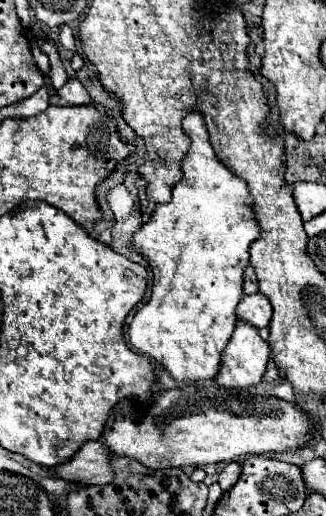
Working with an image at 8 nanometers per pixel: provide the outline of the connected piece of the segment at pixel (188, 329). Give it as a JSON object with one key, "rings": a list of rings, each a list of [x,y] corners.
{"rings":[[[190,111],[184,117],[182,129],[192,141],[186,157],[182,159],[182,181],[172,189],[170,203],[156,205],[150,221],[144,223],[134,233],[134,249],[138,251],[140,257],[148,261],[154,277],[152,277],[150,301],[136,311],[128,327],[128,337],[136,351],[150,355],[160,365],[170,369],[170,375],[176,381],[192,383],[216,377],[216,383],[220,387],[228,389],[254,387],[256,383],[262,381],[262,375],[266,371],[270,345],[258,335],[258,329],[254,325],[248,325],[246,321],[236,323],[236,305],[244,297],[242,273],[250,259],[248,247],[260,235],[260,225],[252,209],[252,197],[248,185],[218,161],[210,145],[202,113]]]}

